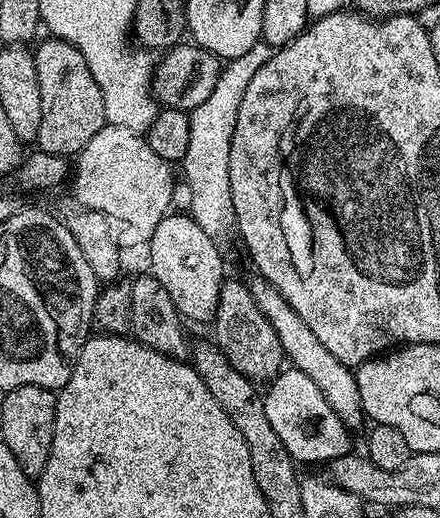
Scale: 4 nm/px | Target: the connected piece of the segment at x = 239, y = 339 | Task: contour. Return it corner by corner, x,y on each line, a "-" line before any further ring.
227,277
220,288
220,300
216,304
216,312
212,319
214,335
212,341
218,351
244,377
255,384
266,384
274,379
283,369
284,355
282,345
276,336
276,328
268,324
268,316
260,312
256,300
245,281

